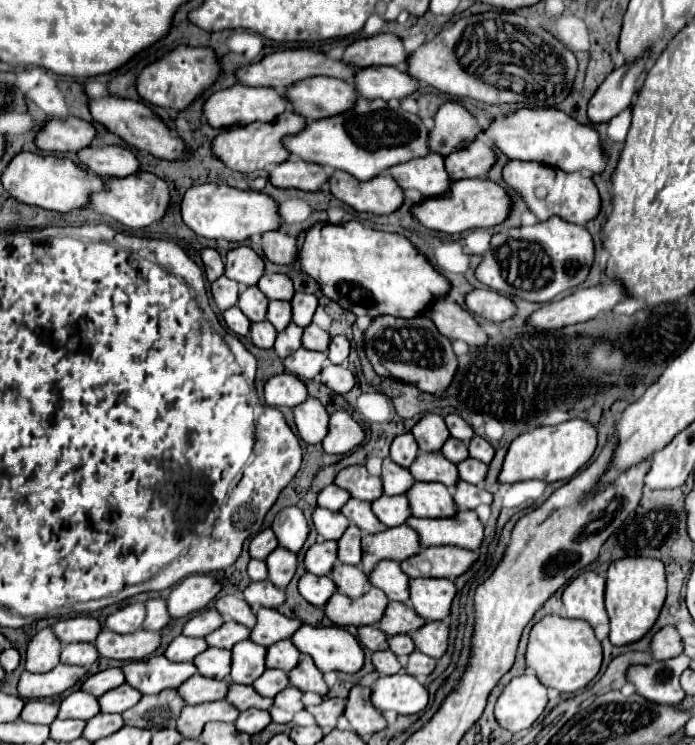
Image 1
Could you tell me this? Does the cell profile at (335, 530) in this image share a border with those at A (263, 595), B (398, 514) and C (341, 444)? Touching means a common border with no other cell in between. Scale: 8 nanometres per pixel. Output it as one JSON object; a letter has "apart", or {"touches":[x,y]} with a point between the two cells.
{"A":"apart","B":"apart","C":"apart"}

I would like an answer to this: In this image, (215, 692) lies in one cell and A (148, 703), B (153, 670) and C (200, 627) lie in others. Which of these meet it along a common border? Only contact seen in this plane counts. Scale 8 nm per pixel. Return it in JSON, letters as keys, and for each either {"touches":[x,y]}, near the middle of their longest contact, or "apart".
{"A":{"touches":[180,696]},"B":{"touches":[186,679]},"C":"apart"}

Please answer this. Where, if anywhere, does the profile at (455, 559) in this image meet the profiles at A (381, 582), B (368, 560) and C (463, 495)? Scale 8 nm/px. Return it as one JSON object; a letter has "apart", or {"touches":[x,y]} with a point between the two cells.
{"A":{"touches":[404,571]},"B":{"touches":[410,555]},"C":"apart"}

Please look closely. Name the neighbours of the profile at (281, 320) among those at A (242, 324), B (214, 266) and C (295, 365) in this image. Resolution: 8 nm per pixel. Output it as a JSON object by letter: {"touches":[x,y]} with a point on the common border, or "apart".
{"A":"apart","B":"apart","C":"apart"}

